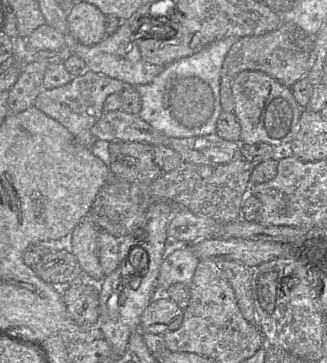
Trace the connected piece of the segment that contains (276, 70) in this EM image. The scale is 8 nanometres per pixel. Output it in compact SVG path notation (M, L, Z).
M282 21L280 27L275 31L260 36L239 38L231 46L221 68L220 102L222 111L227 113L233 113L234 111L232 82L240 72L260 71L290 88L306 75L309 54L296 49L291 42L291 30L296 30L297 28L293 24L286 24Z

